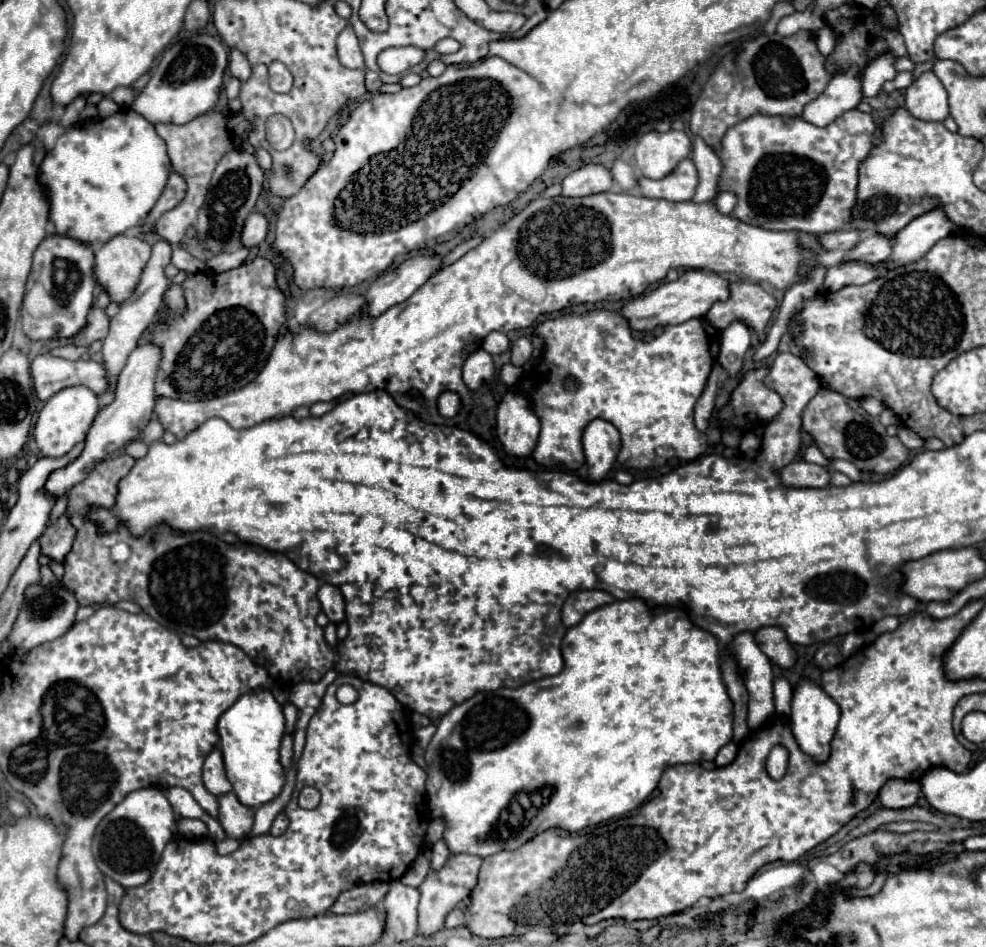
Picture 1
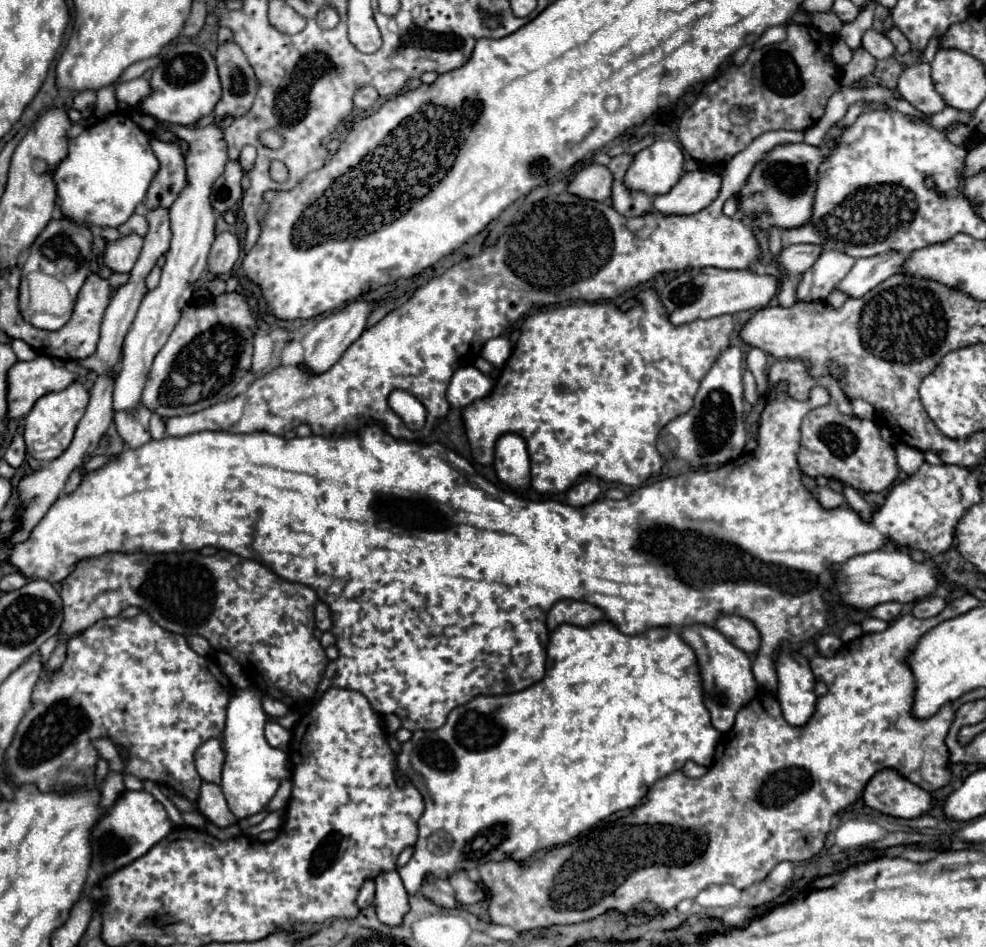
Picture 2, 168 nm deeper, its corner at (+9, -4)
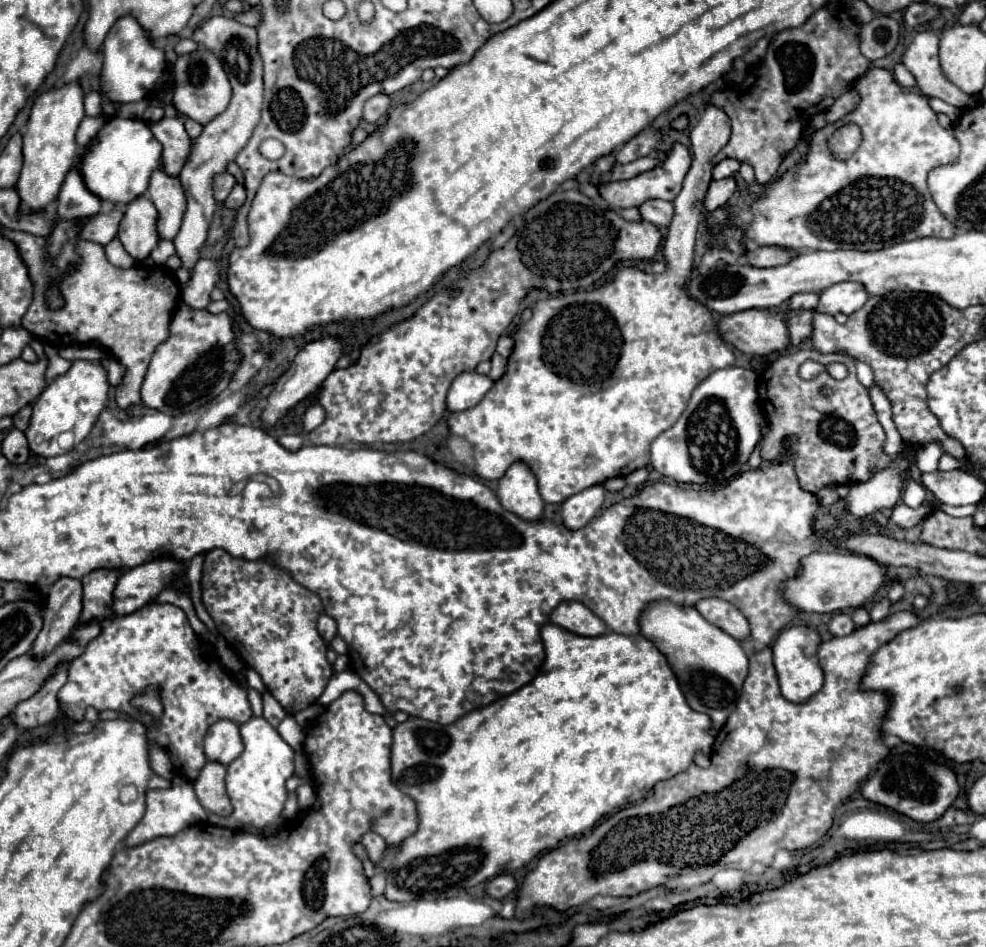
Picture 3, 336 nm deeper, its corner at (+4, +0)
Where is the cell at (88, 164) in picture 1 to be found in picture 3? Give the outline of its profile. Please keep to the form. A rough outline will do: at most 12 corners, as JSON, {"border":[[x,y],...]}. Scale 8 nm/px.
{"border":[[112,118],[78,170],[112,204],[146,192],[162,148],[138,118]]}

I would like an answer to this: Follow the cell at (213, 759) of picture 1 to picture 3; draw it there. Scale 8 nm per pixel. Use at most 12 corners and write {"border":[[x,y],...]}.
{"border":[[220,720],[204,738],[206,760],[228,766],[242,752],[238,726]]}

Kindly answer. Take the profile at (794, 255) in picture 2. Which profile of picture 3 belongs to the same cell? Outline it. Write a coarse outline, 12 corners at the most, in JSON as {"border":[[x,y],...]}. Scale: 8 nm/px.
{"border":[[754,246],[748,262],[758,268],[788,264],[796,252]]}

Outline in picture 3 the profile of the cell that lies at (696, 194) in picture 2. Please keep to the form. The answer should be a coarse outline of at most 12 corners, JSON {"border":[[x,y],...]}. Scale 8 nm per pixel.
{"border":[[734,178],[712,180],[704,196],[704,212],[724,206],[736,190]]}

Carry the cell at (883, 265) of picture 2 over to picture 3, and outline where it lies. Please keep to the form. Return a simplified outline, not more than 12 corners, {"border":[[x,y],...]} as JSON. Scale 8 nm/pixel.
{"border":[[848,280],[826,288],[816,310],[852,314],[868,300],[864,286]]}

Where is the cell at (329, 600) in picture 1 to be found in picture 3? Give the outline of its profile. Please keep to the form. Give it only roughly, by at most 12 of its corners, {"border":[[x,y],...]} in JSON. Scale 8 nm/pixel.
{"border":[[326,612],[318,618],[318,632],[326,642],[336,636],[336,620]]}

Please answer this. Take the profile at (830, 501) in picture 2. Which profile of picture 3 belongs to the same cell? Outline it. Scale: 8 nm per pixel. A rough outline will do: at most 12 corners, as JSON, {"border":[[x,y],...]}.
{"border":[[902,454],[872,480],[852,484],[848,510],[870,516],[892,508],[908,470]]}

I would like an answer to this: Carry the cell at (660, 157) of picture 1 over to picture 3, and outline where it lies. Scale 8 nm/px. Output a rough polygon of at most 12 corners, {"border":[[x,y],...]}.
{"border":[[676,142],[652,170],[602,184],[612,210],[644,200],[674,200],[690,168],[690,150]]}

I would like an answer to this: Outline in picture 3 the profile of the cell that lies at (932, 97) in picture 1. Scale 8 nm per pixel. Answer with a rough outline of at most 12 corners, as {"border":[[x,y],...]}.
{"border":[[918,32],[902,64],[920,94],[966,108],[940,70],[938,34]]}

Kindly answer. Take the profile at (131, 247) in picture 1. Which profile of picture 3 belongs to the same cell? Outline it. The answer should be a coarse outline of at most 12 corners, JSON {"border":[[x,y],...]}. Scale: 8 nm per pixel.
{"border":[[144,196],[124,208],[118,238],[136,262],[160,242],[154,204]]}

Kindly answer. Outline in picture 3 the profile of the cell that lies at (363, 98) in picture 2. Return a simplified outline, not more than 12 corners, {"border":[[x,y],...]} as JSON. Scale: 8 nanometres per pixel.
{"border":[[376,94],[364,104],[364,120],[374,124],[388,112],[390,96]]}

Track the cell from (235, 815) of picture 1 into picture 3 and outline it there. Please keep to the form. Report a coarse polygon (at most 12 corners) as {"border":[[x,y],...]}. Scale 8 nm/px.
{"border":[[208,762],[194,782],[200,804],[220,816],[232,814],[226,768]]}

